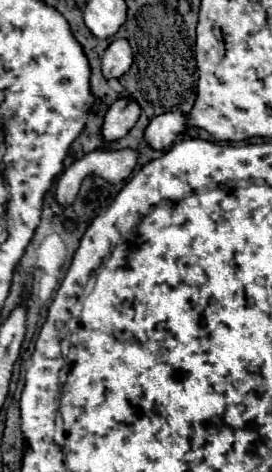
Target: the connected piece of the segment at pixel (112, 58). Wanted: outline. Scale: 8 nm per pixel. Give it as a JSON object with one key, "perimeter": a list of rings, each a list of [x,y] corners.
{"perimeter":[[[114,39],[102,57],[102,73],[106,79],[122,77],[132,65],[132,47],[126,39]]]}

